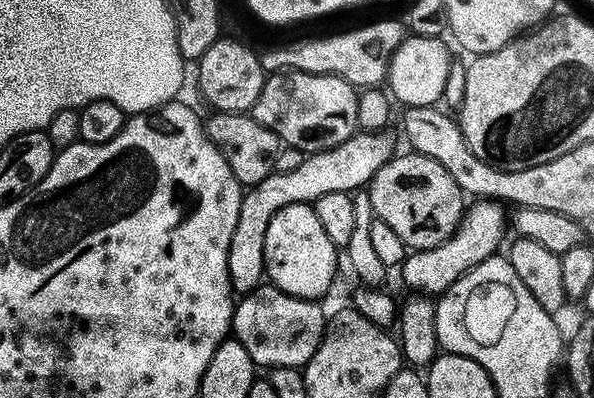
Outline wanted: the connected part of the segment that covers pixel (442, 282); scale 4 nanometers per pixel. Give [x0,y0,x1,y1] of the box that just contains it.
[400,199,508,294]

